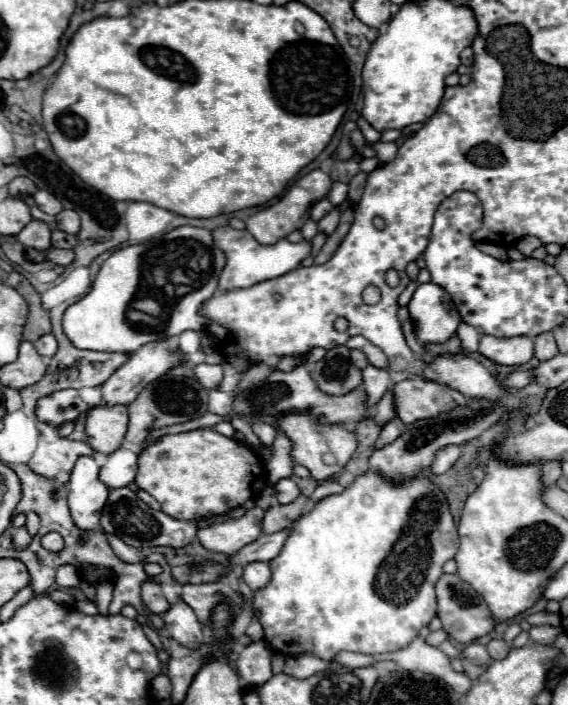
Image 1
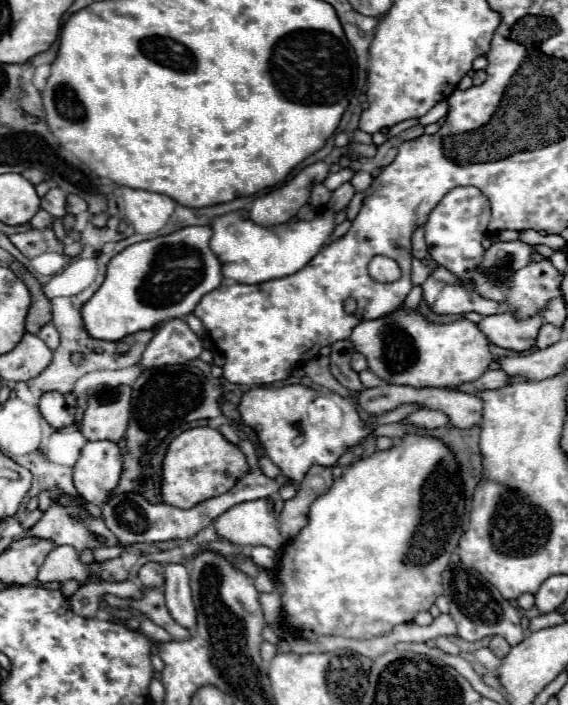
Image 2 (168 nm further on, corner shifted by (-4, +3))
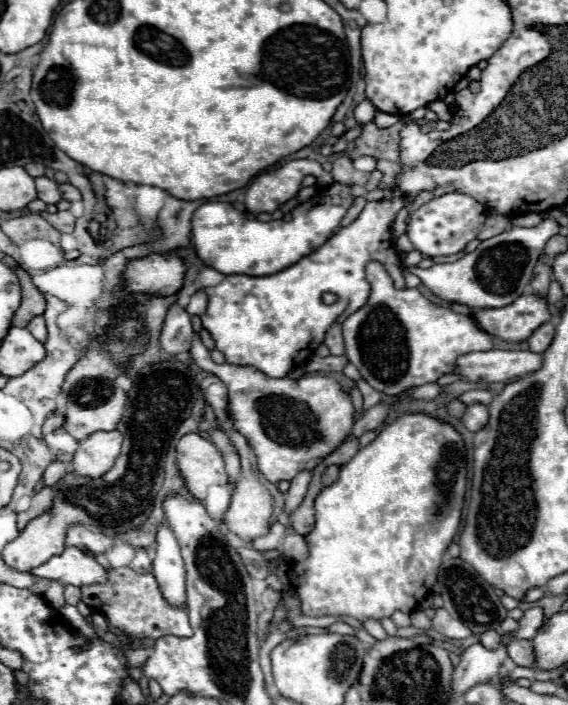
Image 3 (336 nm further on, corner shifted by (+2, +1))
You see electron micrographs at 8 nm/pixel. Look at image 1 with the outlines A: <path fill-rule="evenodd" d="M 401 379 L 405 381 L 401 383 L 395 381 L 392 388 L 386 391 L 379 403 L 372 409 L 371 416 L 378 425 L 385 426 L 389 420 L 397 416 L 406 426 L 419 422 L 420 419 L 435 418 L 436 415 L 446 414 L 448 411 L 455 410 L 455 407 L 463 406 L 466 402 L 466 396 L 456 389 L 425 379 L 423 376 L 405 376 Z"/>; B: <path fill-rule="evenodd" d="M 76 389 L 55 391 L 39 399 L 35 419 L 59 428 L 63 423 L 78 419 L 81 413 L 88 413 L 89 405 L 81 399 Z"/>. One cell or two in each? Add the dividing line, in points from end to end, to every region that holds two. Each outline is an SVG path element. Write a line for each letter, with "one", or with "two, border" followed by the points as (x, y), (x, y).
A: two, border (392, 388), (392, 405), (396, 415)
B: one

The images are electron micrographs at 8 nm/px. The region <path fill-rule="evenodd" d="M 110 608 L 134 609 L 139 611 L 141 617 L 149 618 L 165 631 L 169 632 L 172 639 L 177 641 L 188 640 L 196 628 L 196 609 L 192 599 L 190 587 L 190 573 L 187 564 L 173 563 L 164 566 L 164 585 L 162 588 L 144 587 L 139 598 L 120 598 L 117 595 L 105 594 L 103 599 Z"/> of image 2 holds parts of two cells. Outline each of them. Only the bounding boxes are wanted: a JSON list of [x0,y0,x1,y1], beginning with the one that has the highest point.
[[164,563,196,632],[103,587,193,641]]

